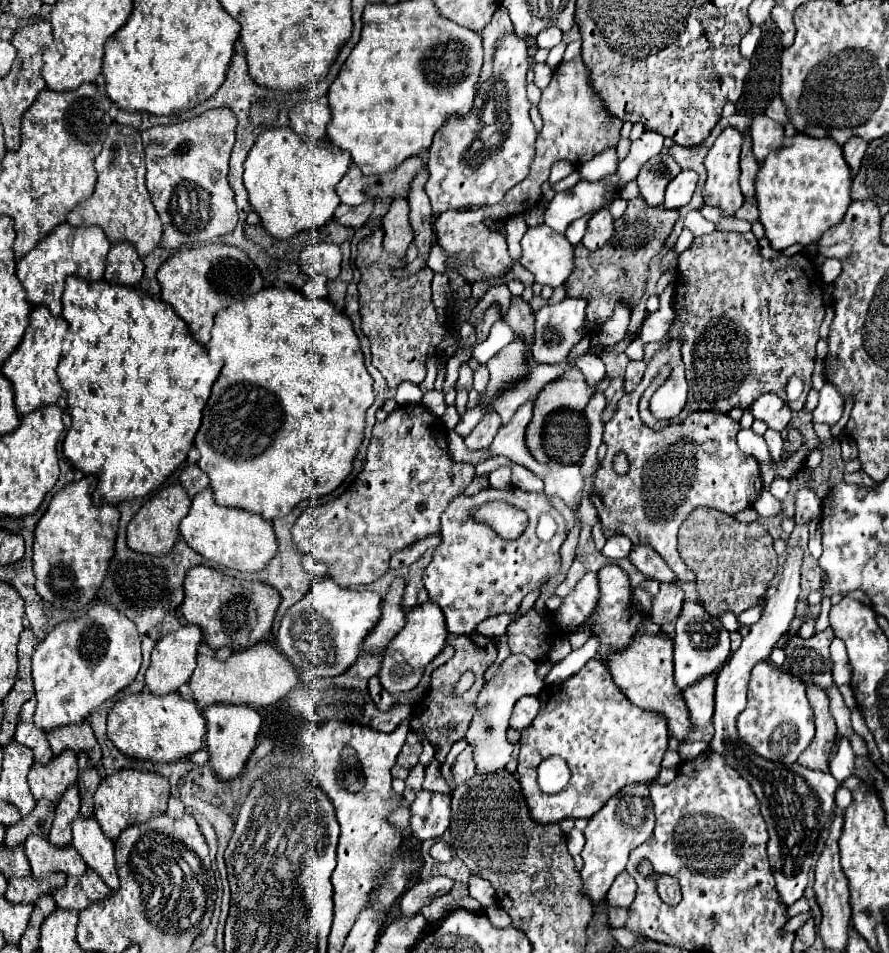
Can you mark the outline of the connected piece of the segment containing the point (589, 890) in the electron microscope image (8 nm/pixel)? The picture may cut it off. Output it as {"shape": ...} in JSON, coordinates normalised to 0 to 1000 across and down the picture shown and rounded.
{"shape":[[[706,823],[702,825],[695,835],[688,835],[677,850],[673,850],[657,869],[659,888],[655,892],[657,911],[655,911],[655,925],[657,925],[657,938],[666,944],[666,949],[675,949],[682,942],[684,930],[691,925],[691,921],[704,911],[709,894],[727,884],[738,867],[736,848],[731,842],[731,823]]]}

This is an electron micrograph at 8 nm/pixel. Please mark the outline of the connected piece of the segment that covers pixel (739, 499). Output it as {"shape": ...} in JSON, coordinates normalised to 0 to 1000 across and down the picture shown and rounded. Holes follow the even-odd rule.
{"shape":[[[754,355],[754,359],[738,369],[738,374],[729,382],[720,403],[711,411],[704,411],[697,418],[691,437],[679,445],[679,464],[682,464],[684,472],[682,472],[682,478],[677,483],[675,493],[670,495],[664,527],[668,529],[668,533],[673,537],[677,558],[679,558],[682,565],[688,565],[693,560],[702,560],[711,567],[713,573],[718,573],[718,571],[733,573],[742,581],[742,586],[751,590],[751,594],[763,602],[763,607],[767,611],[781,611],[783,602],[767,590],[767,586],[760,577],[760,560],[763,560],[765,550],[785,531],[799,531],[799,533],[805,533],[814,539],[821,539],[821,541],[826,541],[832,535],[844,533],[857,516],[857,502],[855,502],[855,489],[853,489],[850,481],[837,478],[832,474],[832,470],[828,466],[828,455],[832,451],[832,445],[828,441],[823,441],[819,434],[812,434],[812,432],[778,432],[767,445],[754,445],[751,449],[747,449],[742,453],[731,451],[720,441],[718,420],[720,420],[722,411],[733,401],[736,390],[740,390],[749,380],[767,380],[765,363],[767,363],[765,357]],[[695,472],[704,472],[704,476],[709,478],[709,495],[704,499],[695,499],[688,493],[688,481]]]}

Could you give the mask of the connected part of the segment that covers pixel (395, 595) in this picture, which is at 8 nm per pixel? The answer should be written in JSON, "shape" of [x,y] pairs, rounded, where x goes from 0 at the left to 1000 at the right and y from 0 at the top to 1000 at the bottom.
{"shape":[[[448,607],[439,615],[432,632],[430,632],[430,648],[423,655],[423,659],[416,663],[416,667],[409,672],[409,684],[432,684],[434,676],[452,661],[457,655],[454,640],[450,636],[454,623],[454,611]]]}

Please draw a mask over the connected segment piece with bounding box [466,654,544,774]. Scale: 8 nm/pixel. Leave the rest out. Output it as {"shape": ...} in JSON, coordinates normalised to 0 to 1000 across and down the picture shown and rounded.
{"shape":[[[574,686],[565,697],[562,703],[549,714],[538,732],[535,732],[535,745],[533,751],[526,760],[524,766],[524,779],[533,785],[533,800],[535,800],[535,810],[538,812],[549,812],[556,808],[567,806],[574,800],[576,785],[569,779],[569,766],[571,766],[571,756],[576,749],[576,741],[587,732],[587,730],[603,730],[612,722],[612,714],[603,707],[603,695],[592,690],[589,686]]]}

